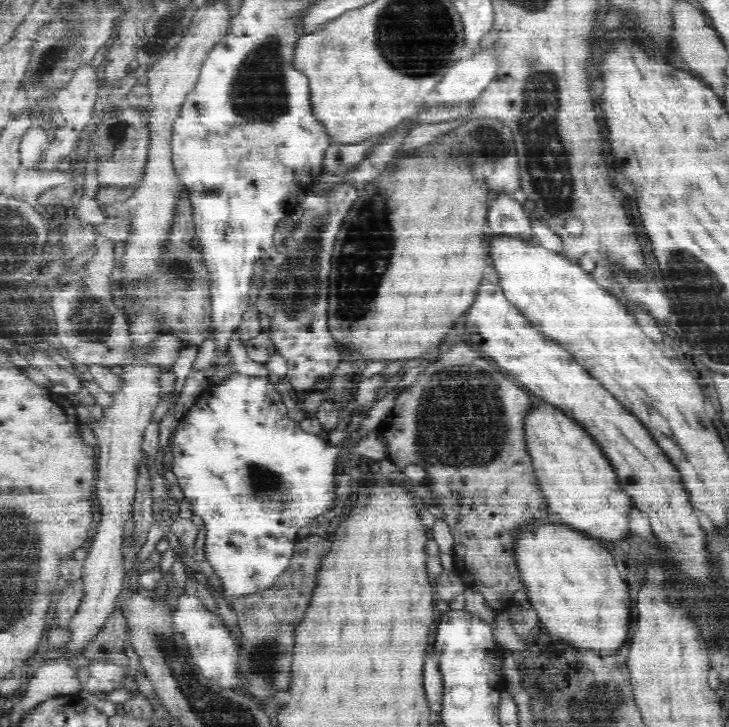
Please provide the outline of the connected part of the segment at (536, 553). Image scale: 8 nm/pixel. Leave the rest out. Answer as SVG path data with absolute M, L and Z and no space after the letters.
M538 526L536 530L522 534L517 544L517 558L524 574L528 600L554 638L562 638L564 642L578 648L596 650L602 656L618 654L618 650L626 644L630 636L632 598L626 582L618 576L614 557L604 544L566 526Z

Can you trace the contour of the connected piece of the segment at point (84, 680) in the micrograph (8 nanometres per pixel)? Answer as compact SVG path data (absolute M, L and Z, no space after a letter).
M91 659L88 666L76 670L81 687L90 693L104 694L114 688L124 688L124 668L111 662Z

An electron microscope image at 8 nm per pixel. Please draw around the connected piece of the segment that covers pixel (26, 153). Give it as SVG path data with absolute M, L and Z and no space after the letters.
M35 126L30 127L23 136L20 143L21 159L24 169L32 169L36 166L48 145L52 141L52 126Z

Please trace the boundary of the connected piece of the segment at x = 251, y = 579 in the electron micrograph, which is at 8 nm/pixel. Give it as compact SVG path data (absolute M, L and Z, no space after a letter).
M235 374L224 383L224 386L214 386L208 382L206 376L207 388L201 393L196 405L190 408L190 411L181 419L173 434L173 452L172 471L178 479L179 486L185 498L191 502L192 512L204 520L202 540L205 545L207 560L213 566L215 573L222 579L224 595L229 602L232 596L248 594L254 590L268 587L279 574L288 566L290 556L293 554L294 544L298 538L298 531L304 526L315 528L322 526L327 518L328 508L332 500L336 500L336 474L337 458L341 452L342 445L334 447L324 440L321 436L308 434L301 430L299 424L288 418L287 409L279 392L276 391L274 379L267 377L254 377Z

